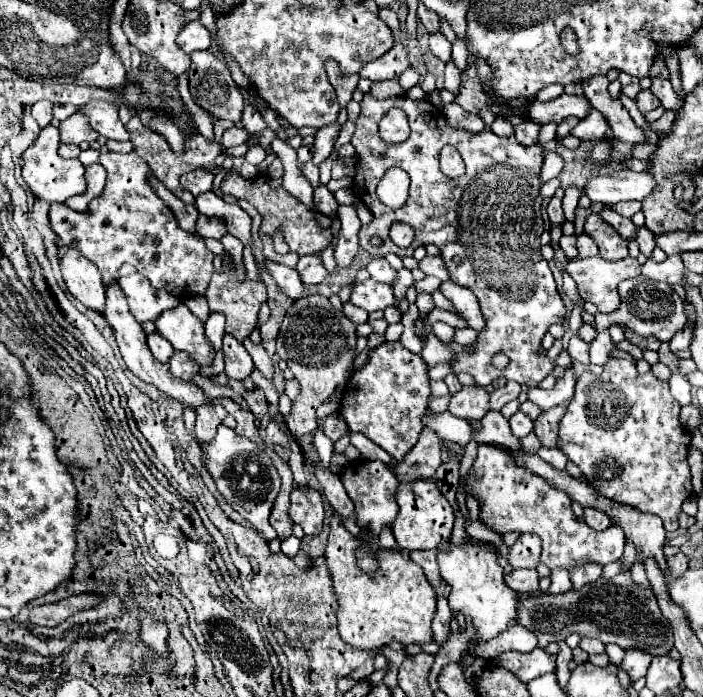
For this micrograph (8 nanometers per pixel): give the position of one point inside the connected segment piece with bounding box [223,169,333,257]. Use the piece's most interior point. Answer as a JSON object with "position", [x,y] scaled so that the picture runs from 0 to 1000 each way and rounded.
{"position":[397,301]}

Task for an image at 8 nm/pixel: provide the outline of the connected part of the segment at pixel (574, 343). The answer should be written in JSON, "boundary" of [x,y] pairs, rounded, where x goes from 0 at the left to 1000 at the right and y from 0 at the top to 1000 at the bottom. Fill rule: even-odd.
{"boundary":[[[815,484],[812,489],[809,489],[809,509],[818,515],[818,518],[824,518],[824,521],[829,521],[829,524],[835,524],[838,521],[838,495],[826,486],[826,484]]]}

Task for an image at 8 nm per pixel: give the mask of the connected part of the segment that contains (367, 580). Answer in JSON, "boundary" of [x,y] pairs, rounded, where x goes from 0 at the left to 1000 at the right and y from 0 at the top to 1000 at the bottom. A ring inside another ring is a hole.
{"boundary":[[[474,739],[462,805],[474,828],[474,848],[479,854],[479,894],[485,917],[494,925],[516,934],[539,934],[559,920],[568,920],[573,925],[613,923],[613,891],[622,877],[622,851],[616,848],[610,834],[605,834],[599,813],[576,802],[570,791],[542,788],[542,816],[536,825],[525,828],[522,822],[514,822],[508,816],[508,782],[514,782],[514,776],[491,762],[482,739]]]}

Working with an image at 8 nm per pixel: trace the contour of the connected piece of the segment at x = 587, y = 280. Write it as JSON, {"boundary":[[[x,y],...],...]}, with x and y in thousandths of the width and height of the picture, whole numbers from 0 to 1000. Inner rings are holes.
{"boundary":[[[846,366],[835,372],[812,372],[807,389],[818,400],[829,432],[846,435],[851,448],[863,451],[881,440],[878,409],[889,400],[906,397],[912,392],[912,380],[903,369],[869,377]]]}

